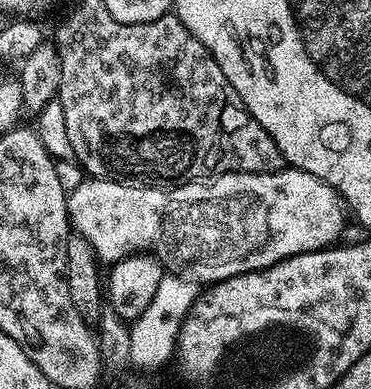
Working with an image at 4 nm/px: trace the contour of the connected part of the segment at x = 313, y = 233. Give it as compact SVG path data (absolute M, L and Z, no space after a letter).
M287 167L285 169L277 169L275 173L220 173L209 183L199 179L170 188L151 187L141 183L127 183L122 179L83 179L80 187L69 190L66 198L66 212L70 214L70 224L73 232L77 236L86 239L103 262L106 260L106 263L113 263L137 251L152 251L153 256L157 257L167 270L173 271L175 274L185 275L190 279L195 277L198 281L217 283L227 281L230 277L238 277L242 273L270 269L273 265L278 264L279 261L285 261L287 257L295 257L301 253L311 253L317 249L327 248L333 242L330 240L342 229L344 205L338 196L338 192L328 183L324 183L316 175L308 175L299 169Z

